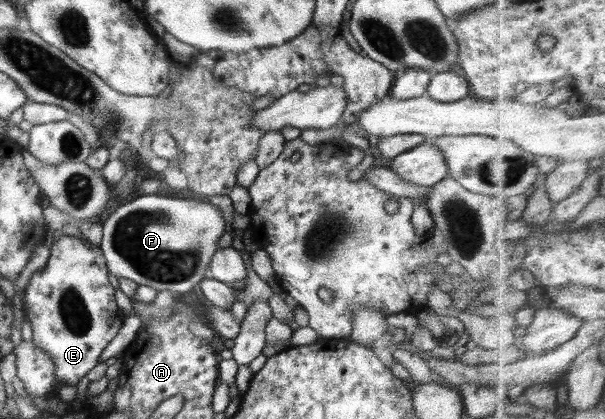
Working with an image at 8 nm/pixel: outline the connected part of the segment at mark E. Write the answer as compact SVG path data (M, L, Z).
M64 235L53 242L47 265L33 273L26 286L22 303L25 316L31 321L32 342L51 357L55 379L61 385L77 386L93 366L100 363L101 352L117 335L124 321L125 315L115 302L116 290L109 283L107 275L109 271L100 247L77 236Z

